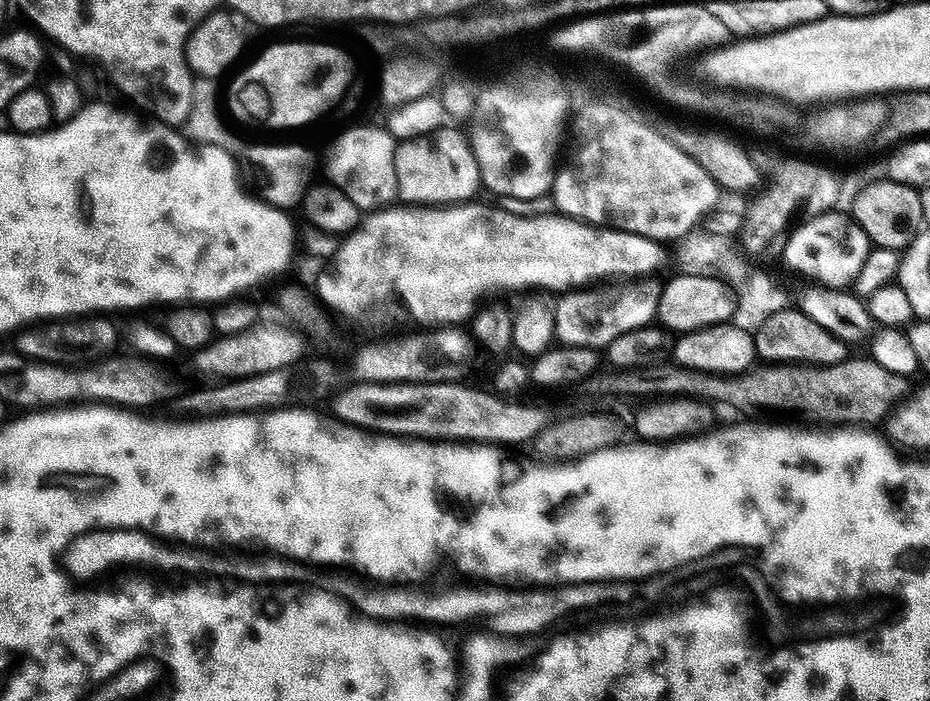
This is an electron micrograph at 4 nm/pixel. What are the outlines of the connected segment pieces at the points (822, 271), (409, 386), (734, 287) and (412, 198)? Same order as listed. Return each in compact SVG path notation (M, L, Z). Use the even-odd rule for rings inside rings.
M833 210L809 215L805 224L793 227L784 244L784 260L800 276L825 288L847 289L862 270L870 251L868 236L847 211Z
M464 383L348 384L331 397L331 415L344 424L352 424L373 434L497 446L535 441L536 435L550 423L544 408L514 404L513 399L495 391L483 392Z
M702 228L687 232L682 239L675 241L674 260L682 274L698 277L718 278L733 292L736 299L732 322L739 329L755 333L759 326L772 314L789 307L790 298L780 290L773 280L762 270L752 266L753 262L731 236L710 234Z
M445 126L429 136L419 136L413 140L402 140L396 145L394 154L396 190L405 204L425 206L447 206L473 199L476 191L481 191L478 162L472 153L472 146L463 131Z

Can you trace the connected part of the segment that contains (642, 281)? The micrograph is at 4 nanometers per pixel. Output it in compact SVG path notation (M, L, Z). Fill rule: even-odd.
M632 278L627 282L608 282L603 286L561 291L557 295L560 297L554 300L556 340L564 346L607 349L622 334L656 320L661 289L661 281L656 281L656 278Z

